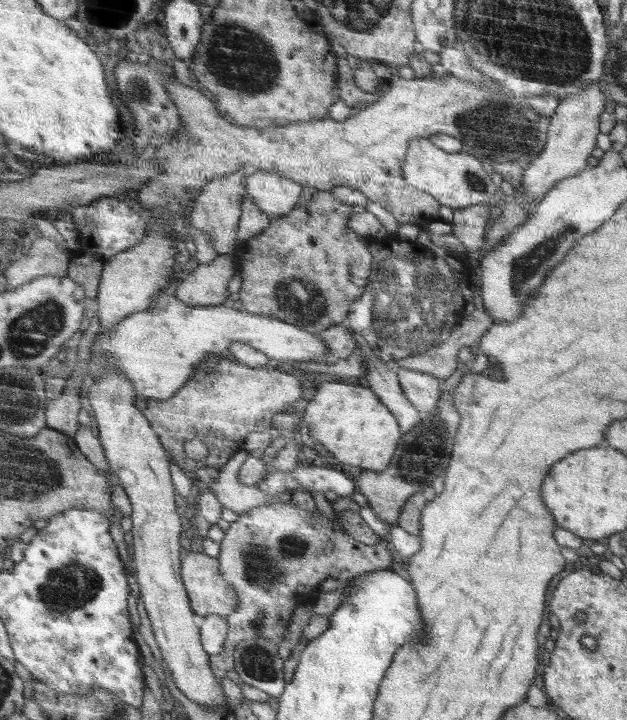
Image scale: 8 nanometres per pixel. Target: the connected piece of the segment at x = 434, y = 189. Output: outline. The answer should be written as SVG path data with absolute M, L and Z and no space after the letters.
M428 138L412 139L402 166L404 180L425 193L431 194L441 205L452 209L466 208L473 204L494 202L496 186L490 174L482 170L482 164L468 153L446 152Z

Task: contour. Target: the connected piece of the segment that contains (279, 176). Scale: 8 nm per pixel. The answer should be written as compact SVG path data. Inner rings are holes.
M256 171L247 179L247 194L270 219L287 215L303 194L303 185L282 173Z

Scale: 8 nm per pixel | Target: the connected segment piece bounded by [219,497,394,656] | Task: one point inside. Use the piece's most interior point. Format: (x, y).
(275, 556)

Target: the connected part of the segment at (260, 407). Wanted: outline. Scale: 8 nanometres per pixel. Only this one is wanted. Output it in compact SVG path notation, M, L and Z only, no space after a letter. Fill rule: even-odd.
M223 353L222 355L215 354L207 362L203 362L197 368L191 382L176 396L168 400L150 399L143 413L148 417L148 420L151 420L152 426L157 430L169 457L172 457L184 471L195 472L206 467L223 470L228 465L228 460L231 460L232 456L244 448L244 440L250 434L250 430L252 432L268 431L278 412L282 413L282 410L287 412L301 405L298 398L301 398L300 382L294 378L293 374L286 374L284 366L271 364L250 368ZM194 439L202 439L209 444L210 456L204 461L195 460L187 454L186 445Z

